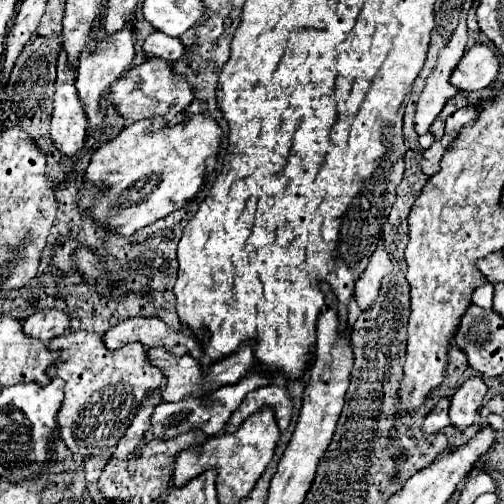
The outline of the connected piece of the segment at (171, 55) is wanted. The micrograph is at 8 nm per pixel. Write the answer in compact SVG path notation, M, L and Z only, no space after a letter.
M152 32L144 42L146 58L162 58L166 62L176 62L184 54L184 46L178 38L166 36L162 32Z

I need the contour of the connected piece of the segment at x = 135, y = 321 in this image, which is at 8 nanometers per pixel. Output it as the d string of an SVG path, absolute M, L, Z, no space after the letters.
M128 318L104 332L104 346L108 350L118 350L124 344L140 342L146 348L166 348L174 356L182 354L196 354L200 350L200 342L194 334L184 336L182 330L172 332L162 320L158 318Z

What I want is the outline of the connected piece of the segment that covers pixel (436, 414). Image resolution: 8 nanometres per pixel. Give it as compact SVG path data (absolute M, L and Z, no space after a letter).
M442 398L436 408L424 418L424 426L422 426L422 432L426 434L434 434L442 428L446 428L450 424L450 418L448 418L448 408L450 408L450 402L446 398Z

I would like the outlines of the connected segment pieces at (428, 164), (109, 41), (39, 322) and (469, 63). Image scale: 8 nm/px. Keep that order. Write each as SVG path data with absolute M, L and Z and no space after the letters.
M432 144L428 150L424 150L422 160L420 160L422 172L428 174L428 176L434 176L434 174L438 172L438 168L440 168L440 162L436 160L436 158L440 158L440 156L442 156L442 152L434 152L434 144Z
M96 20L92 24L92 34L90 34L94 40L96 40L96 48L90 50L86 48L82 54L80 54L80 64L78 64L78 70L76 70L76 88L78 88L78 94L80 94L80 100L84 102L84 110L86 110L86 116L88 116L88 126L92 130L100 128L102 122L104 122L104 112L100 110L100 96L104 94L104 90L122 76L122 72L126 70L126 66L130 66L132 58L134 58L134 38L132 38L132 26L126 24L120 32L108 36L104 32L104 24L100 20Z
M56 308L40 310L24 322L24 334L30 338L38 338L42 342L48 342L56 336L62 336L66 332L68 324L70 324L70 318L66 312L56 310Z
M474 44L464 52L462 60L456 64L450 76L450 84L464 92L482 90L496 80L498 68L500 64L494 52L484 44Z

